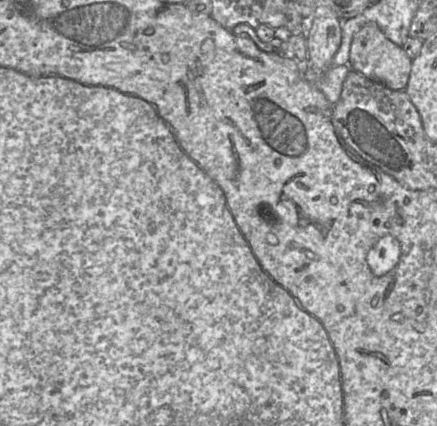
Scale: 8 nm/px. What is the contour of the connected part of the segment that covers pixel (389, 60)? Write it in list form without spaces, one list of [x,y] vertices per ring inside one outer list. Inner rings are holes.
[[[375,23],[363,26],[354,36],[349,51],[348,66],[366,78],[379,82],[391,90],[405,90],[409,81],[412,59],[402,47],[386,38]]]

